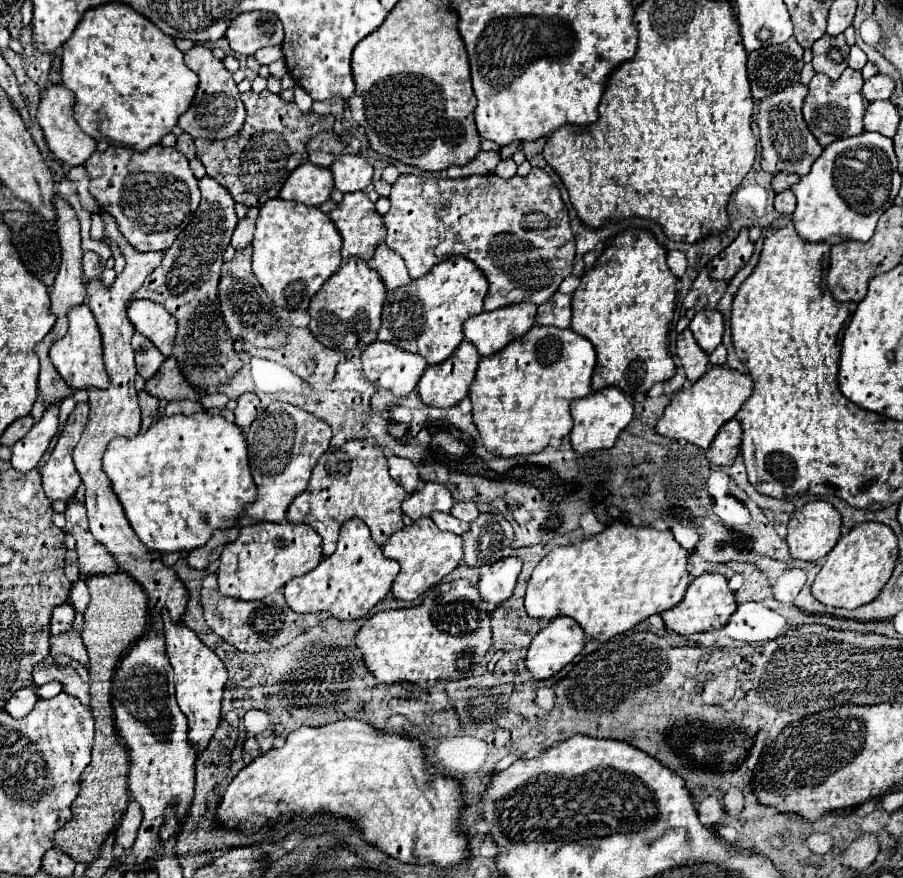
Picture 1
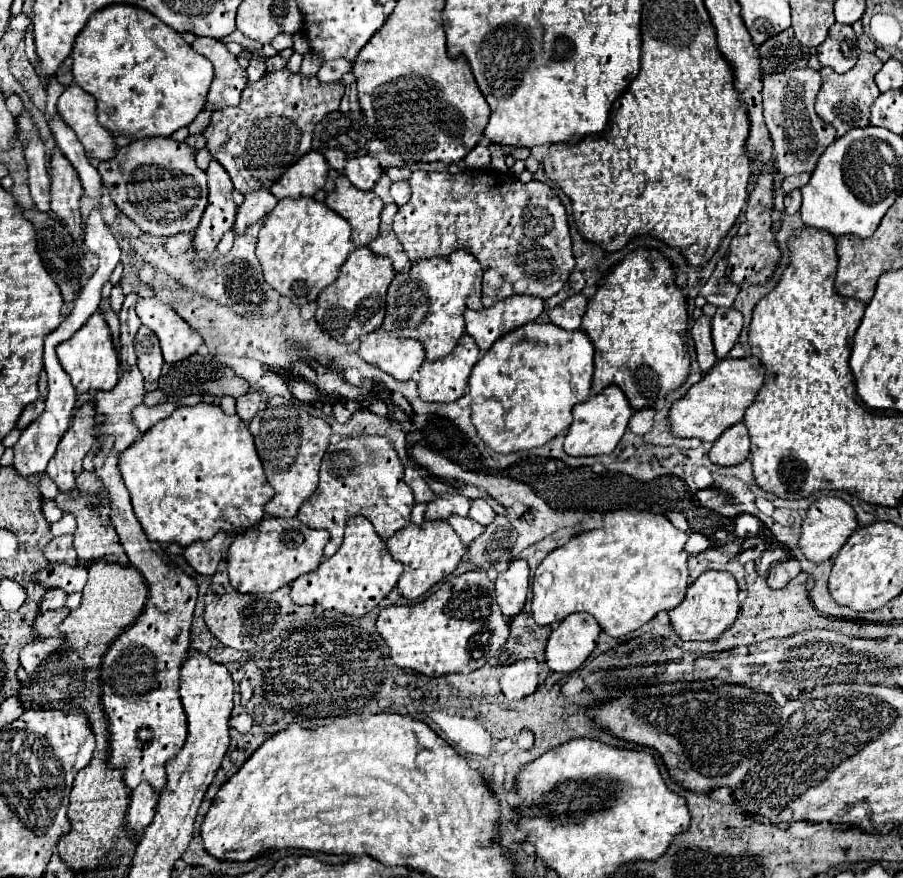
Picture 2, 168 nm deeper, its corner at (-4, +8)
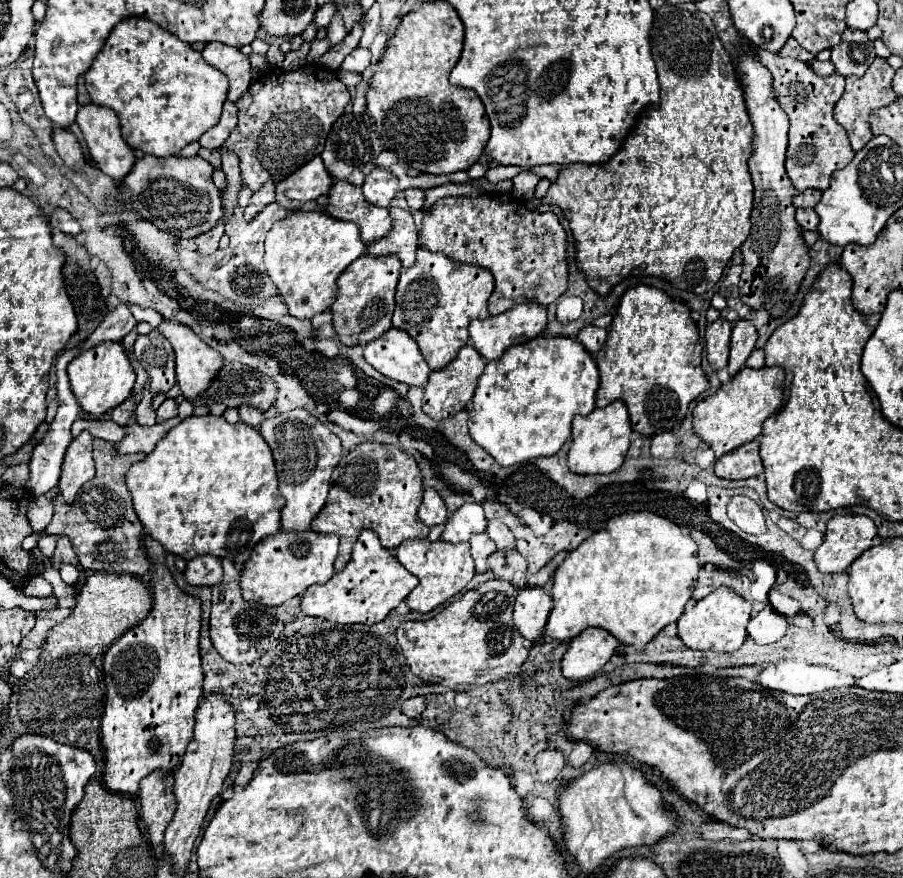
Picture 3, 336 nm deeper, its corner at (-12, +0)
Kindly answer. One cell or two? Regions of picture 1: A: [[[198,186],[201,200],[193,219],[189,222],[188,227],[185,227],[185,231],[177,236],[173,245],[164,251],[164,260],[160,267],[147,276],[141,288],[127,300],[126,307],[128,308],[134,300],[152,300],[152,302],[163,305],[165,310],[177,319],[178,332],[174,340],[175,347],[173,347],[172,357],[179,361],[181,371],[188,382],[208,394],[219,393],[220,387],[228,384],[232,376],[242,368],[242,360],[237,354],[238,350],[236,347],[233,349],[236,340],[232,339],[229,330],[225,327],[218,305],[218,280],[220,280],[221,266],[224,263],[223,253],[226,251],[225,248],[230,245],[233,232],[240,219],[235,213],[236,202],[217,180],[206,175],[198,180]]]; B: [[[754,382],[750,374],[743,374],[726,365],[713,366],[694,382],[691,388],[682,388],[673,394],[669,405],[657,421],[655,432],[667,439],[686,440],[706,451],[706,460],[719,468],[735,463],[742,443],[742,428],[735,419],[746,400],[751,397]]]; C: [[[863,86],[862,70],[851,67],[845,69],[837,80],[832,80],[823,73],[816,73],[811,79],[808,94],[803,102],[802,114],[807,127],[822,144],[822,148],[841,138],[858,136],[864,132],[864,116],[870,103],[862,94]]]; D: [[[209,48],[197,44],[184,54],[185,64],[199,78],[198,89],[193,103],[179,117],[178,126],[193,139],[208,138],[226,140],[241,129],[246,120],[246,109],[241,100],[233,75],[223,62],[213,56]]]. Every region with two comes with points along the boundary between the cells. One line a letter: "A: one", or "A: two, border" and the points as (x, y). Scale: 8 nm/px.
A: one
B: two, border (734, 419), (729, 419), (718, 430), (706, 450)
C: one
D: one

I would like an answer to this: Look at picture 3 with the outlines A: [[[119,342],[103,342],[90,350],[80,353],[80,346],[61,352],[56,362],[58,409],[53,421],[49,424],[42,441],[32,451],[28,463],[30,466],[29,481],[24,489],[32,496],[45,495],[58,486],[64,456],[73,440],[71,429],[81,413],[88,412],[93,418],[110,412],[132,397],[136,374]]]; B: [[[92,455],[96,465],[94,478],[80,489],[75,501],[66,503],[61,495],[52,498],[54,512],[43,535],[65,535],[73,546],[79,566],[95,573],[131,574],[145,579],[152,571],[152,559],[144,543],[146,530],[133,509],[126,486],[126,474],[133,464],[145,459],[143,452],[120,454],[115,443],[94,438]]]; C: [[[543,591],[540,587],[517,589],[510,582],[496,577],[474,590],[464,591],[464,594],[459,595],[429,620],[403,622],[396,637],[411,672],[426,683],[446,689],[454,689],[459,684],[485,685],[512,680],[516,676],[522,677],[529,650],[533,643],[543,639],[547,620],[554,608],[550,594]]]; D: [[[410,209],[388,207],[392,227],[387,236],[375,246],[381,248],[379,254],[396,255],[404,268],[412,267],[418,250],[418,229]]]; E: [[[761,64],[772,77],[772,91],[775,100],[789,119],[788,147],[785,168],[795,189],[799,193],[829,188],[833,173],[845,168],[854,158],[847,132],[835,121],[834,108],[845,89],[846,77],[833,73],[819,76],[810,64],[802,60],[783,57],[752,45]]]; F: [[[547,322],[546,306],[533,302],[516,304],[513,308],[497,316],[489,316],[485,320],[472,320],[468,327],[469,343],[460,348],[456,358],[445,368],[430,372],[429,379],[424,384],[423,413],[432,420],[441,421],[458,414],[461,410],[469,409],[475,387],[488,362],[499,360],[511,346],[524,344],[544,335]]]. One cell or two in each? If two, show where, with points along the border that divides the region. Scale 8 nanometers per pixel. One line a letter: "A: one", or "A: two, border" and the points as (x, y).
A: two, border (79, 353), (67, 364), (66, 373), (72, 396), (81, 412)
B: one
C: two, border (518, 589), (513, 601), (512, 621), (516, 629), (532, 643)
D: one
E: one
F: two, border (469, 341), (472, 347), (488, 361)

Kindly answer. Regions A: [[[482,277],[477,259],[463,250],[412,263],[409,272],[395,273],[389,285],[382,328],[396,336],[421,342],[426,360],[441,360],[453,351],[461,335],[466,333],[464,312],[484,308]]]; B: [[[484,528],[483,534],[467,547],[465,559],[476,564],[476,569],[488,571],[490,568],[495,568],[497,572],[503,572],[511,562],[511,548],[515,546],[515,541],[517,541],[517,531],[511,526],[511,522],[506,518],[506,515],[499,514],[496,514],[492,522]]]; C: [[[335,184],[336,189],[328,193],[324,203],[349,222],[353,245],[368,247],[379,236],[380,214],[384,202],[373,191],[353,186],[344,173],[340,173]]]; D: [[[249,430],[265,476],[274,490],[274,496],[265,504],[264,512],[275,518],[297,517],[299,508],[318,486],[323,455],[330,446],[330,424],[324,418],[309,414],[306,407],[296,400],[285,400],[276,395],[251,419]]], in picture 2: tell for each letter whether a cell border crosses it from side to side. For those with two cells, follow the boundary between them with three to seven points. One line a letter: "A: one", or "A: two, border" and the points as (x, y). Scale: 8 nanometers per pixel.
A: one
B: one
C: one
D: one

